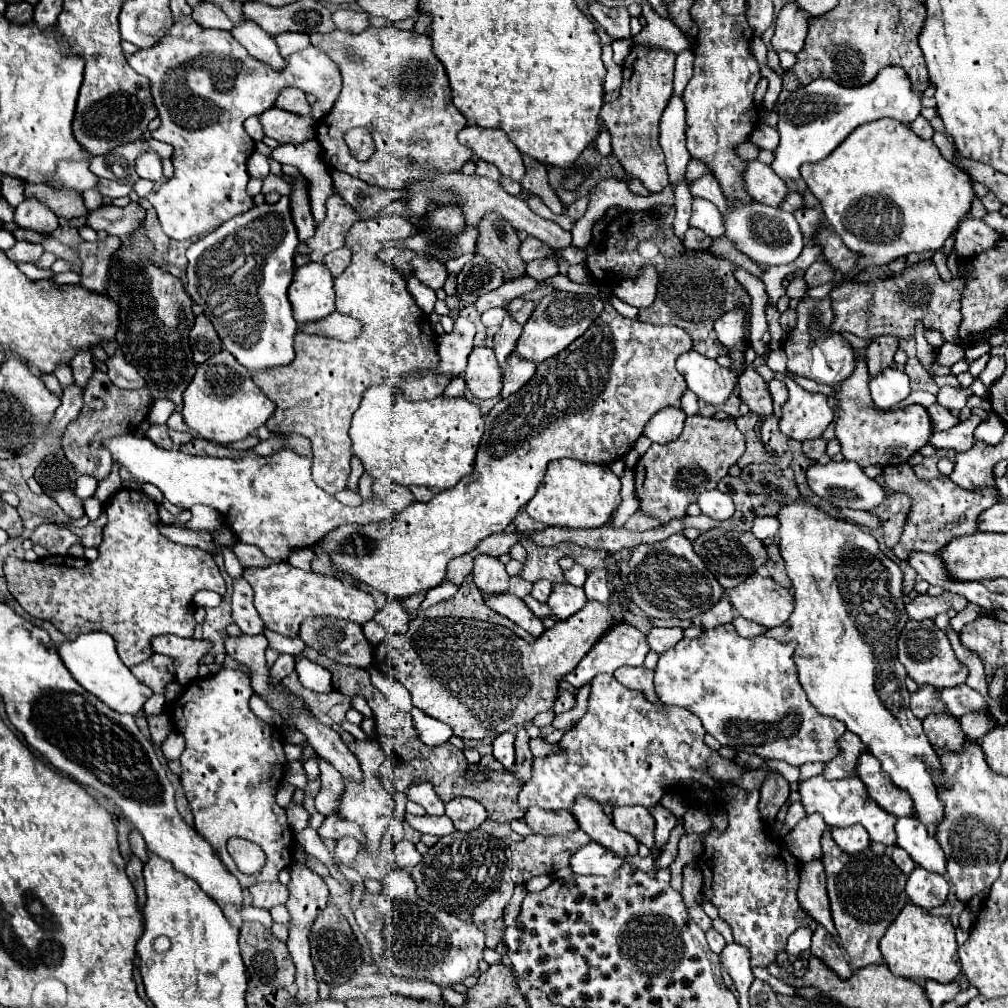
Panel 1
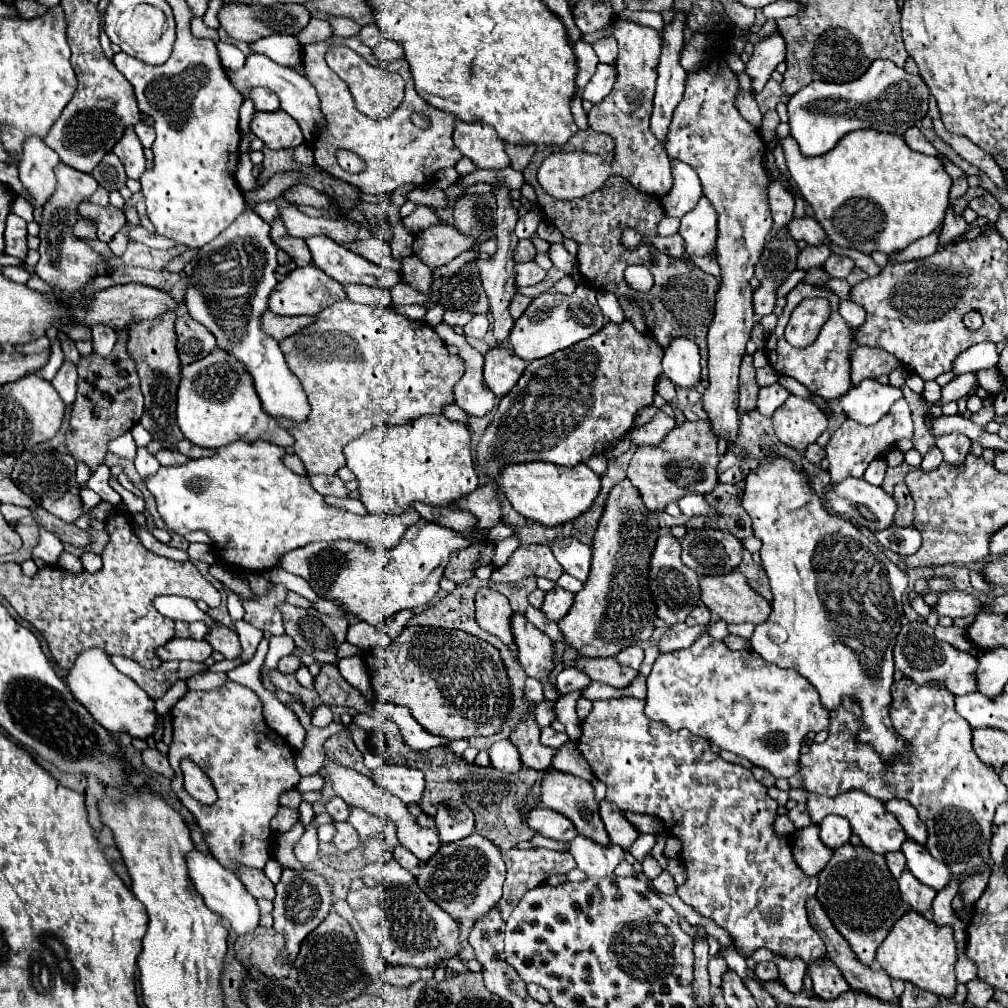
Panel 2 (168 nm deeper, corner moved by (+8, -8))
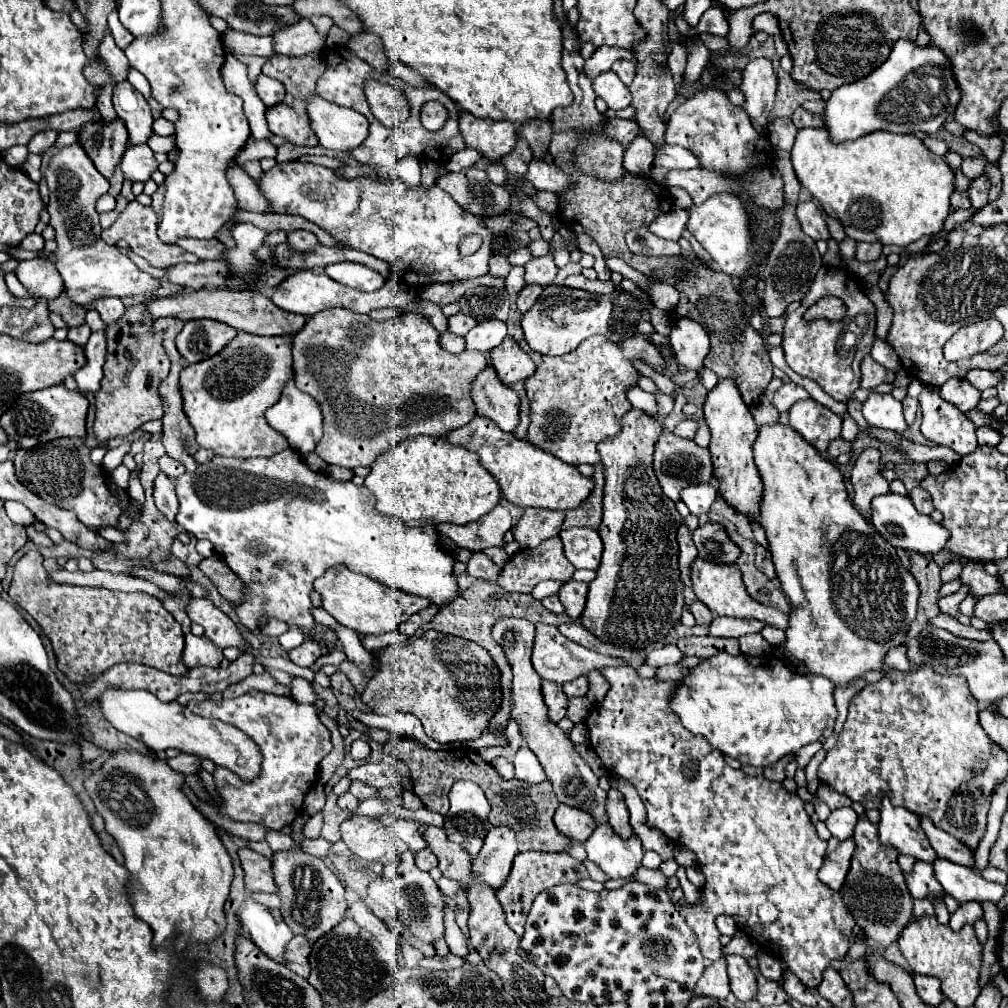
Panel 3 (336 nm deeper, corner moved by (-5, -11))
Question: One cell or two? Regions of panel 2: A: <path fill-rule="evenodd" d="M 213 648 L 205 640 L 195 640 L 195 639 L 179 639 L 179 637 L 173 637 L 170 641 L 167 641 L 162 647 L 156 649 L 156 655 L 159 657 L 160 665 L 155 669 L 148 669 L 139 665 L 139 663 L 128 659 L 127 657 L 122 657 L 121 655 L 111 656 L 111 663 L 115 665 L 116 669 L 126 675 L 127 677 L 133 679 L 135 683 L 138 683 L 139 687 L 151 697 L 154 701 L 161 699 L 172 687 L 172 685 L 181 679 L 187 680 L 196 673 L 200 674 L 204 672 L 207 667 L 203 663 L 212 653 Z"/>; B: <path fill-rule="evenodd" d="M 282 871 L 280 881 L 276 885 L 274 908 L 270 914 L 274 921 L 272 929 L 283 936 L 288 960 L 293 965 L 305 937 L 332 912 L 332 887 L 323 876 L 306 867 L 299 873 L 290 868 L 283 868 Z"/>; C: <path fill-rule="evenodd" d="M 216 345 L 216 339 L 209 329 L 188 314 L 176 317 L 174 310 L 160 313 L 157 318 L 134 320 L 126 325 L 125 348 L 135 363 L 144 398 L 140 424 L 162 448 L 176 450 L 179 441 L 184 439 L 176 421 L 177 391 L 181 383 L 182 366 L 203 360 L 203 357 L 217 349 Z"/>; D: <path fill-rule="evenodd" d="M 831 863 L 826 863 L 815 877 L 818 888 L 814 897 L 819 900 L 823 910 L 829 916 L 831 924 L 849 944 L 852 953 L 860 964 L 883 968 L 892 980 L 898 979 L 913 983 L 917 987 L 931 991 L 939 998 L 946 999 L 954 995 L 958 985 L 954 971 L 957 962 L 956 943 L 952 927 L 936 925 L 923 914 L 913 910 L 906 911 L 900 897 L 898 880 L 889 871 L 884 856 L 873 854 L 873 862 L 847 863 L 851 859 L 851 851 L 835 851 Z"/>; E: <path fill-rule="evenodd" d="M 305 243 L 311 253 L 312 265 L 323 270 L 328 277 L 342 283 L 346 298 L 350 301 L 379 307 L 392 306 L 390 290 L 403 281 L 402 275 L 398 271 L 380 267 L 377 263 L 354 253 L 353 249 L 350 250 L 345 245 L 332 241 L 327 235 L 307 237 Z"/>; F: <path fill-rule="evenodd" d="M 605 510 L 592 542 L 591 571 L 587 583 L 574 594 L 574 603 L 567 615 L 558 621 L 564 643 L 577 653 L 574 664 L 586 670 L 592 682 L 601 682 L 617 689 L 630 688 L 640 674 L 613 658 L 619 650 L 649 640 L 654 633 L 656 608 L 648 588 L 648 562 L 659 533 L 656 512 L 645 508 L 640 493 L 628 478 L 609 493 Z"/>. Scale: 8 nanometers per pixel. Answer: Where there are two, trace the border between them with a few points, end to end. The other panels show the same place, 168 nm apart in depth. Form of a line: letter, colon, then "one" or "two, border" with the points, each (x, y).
A: two, border (160, 662), (171, 660), (202, 662)
B: one
C: two, border (176, 317), (174, 320), (176, 353), (181, 366)
D: two, border (907, 911), (892, 925), (876, 949), (876, 962)
E: two, border (342, 284), (360, 283), (389, 290)
F: two, border (612, 657), (595, 657), (578, 658)

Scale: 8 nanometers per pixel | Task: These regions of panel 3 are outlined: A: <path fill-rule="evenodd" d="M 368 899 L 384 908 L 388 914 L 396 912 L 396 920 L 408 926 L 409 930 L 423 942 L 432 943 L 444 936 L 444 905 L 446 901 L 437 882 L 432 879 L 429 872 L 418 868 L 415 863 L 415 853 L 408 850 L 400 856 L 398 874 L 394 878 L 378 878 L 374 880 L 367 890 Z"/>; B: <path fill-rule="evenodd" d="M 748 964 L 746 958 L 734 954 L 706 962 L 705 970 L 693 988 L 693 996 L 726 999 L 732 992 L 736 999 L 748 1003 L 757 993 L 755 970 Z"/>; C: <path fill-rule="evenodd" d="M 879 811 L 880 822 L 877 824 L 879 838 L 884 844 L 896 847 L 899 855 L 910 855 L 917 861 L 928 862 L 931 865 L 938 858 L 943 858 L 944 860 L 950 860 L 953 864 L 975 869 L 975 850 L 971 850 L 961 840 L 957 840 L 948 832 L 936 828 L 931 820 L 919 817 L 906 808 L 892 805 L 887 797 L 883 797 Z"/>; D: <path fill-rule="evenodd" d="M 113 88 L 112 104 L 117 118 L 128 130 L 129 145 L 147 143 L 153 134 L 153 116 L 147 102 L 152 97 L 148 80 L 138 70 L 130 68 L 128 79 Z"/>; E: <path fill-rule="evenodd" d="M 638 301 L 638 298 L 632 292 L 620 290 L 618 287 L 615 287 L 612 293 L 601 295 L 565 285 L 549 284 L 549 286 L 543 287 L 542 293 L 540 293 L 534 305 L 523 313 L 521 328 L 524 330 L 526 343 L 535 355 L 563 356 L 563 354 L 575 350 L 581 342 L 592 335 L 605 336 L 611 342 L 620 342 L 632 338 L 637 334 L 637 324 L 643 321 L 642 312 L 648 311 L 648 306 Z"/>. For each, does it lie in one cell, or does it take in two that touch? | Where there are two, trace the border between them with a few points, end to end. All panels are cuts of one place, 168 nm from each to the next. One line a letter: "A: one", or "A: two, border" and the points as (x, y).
A: one
B: two, border (723, 957), (726, 974), (731, 991)
C: two, border (921, 817), (921, 828), (931, 847), (939, 857)
D: two, border (128, 79), (137, 89), (147, 98)
E: one

